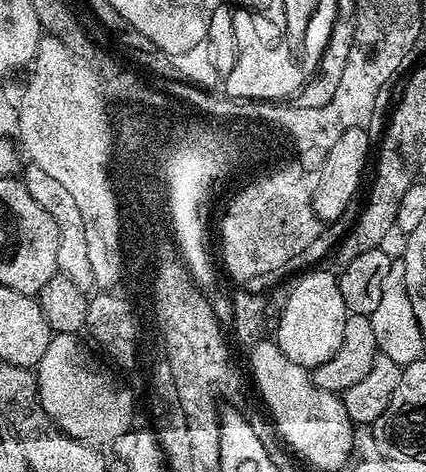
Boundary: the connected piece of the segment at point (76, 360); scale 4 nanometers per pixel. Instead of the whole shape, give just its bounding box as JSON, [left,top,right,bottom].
[35,333,132,443]

